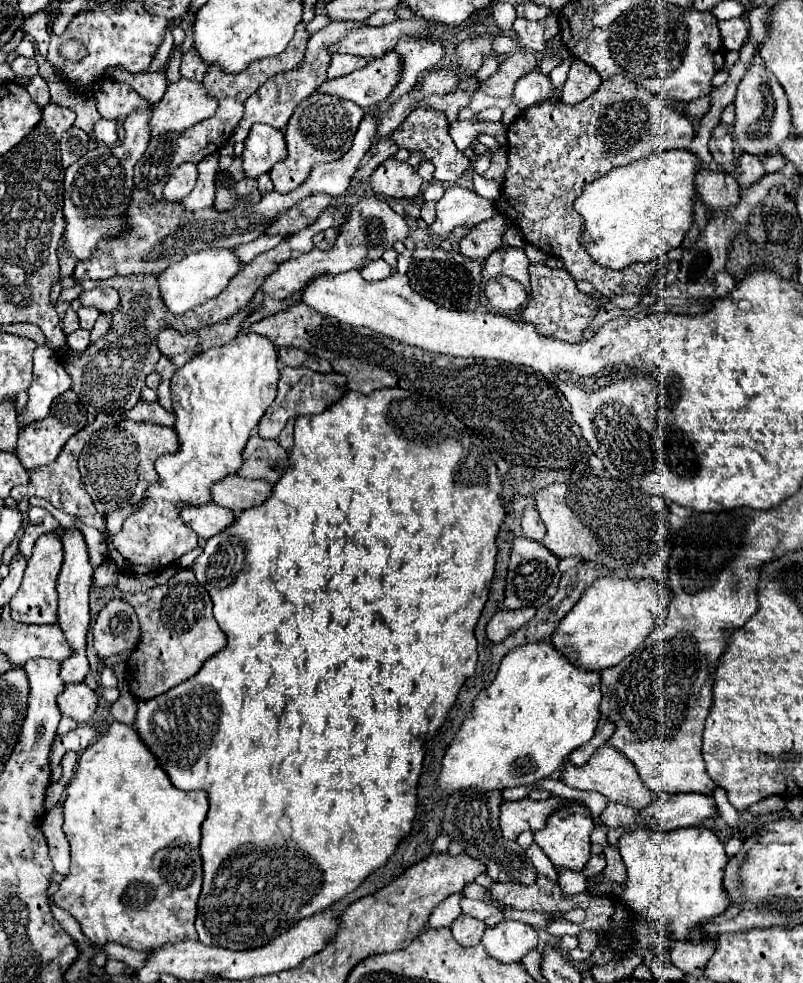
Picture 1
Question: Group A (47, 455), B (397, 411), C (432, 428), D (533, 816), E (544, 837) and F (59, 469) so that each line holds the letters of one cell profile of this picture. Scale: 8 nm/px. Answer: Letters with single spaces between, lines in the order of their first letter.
A
B C
D
E
F

